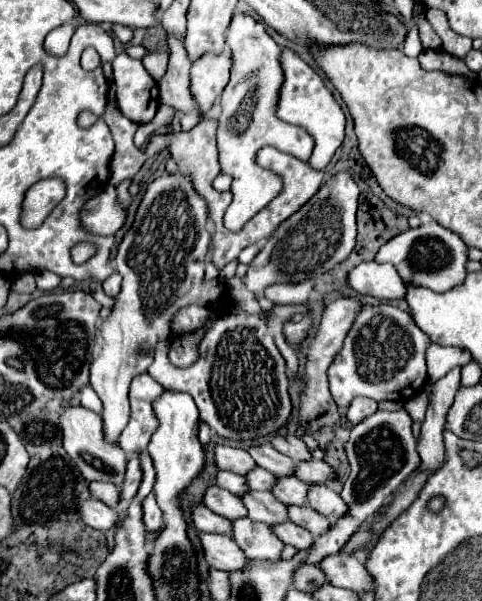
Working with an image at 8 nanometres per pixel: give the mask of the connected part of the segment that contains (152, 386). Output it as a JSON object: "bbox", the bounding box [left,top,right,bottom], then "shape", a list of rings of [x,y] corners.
{"bbox":[119,374,163,452],"shape":[[[139,374],[133,378],[129,386],[131,418],[119,436],[119,446],[125,452],[143,452],[147,448],[151,434],[157,430],[153,402],[159,394],[163,394],[163,388],[149,374]]]}

